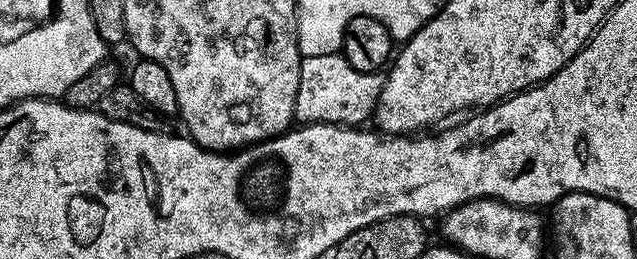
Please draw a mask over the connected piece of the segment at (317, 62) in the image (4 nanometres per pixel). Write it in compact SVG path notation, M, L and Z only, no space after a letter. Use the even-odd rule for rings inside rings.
M341 53L324 57L302 57L294 118L302 125L331 123L337 127L353 127L365 124L362 122L375 114L383 80L381 74L352 69L346 56Z

